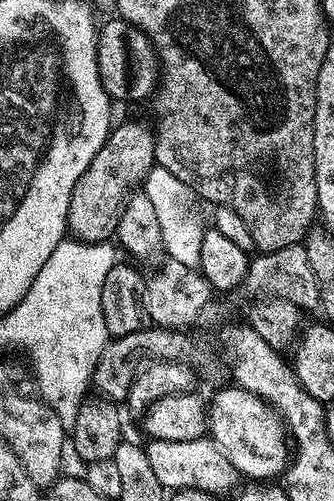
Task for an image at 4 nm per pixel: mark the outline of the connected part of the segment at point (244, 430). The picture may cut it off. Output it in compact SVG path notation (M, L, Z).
M234 385L215 392L213 400L207 403L207 435L242 476L250 475L249 479L253 481L269 481L274 478L272 475L281 475L286 470L287 431L275 420L272 410L262 399L249 399L250 395Z

